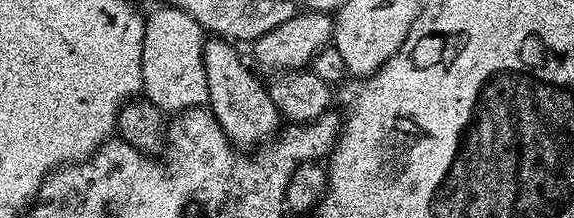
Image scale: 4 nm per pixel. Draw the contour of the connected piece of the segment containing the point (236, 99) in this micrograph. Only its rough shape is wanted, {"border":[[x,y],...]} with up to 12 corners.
{"border":[[229,39],[202,44],[208,104],[239,149],[273,140],[269,90]]}

